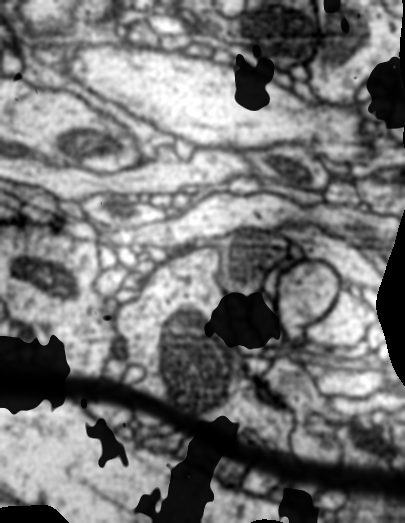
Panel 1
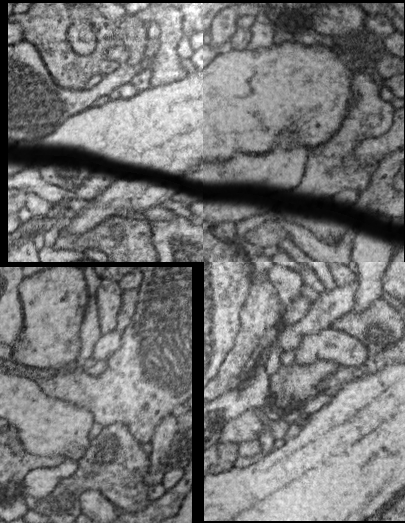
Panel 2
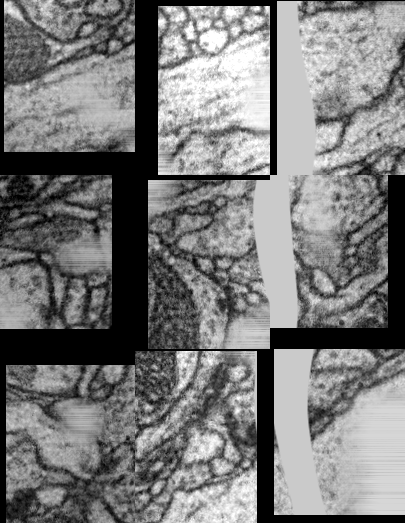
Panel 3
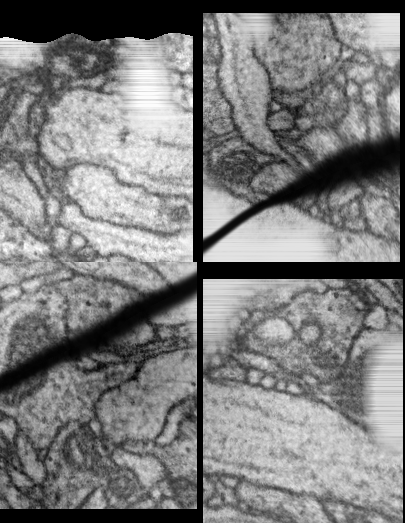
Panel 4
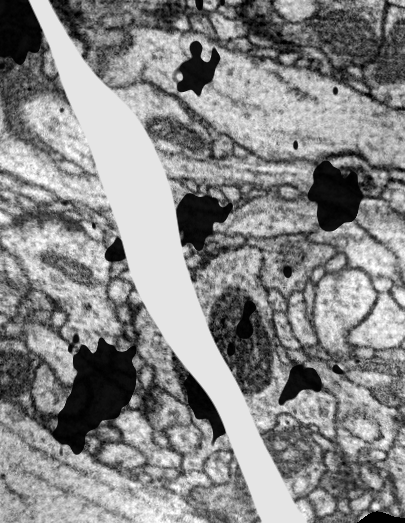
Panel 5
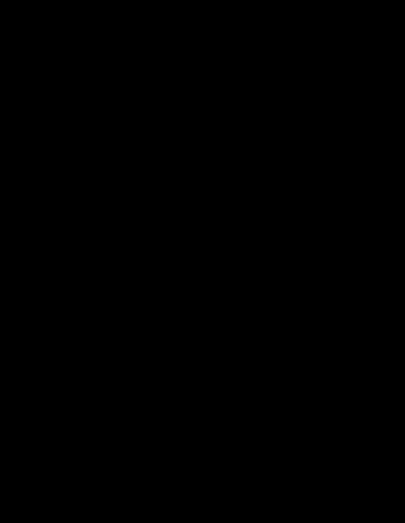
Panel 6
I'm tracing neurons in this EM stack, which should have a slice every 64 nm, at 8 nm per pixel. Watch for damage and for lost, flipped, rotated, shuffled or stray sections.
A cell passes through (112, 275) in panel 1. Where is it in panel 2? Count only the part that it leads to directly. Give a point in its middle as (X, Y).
(288, 284)

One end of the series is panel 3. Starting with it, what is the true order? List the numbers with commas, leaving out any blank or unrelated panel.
3, 2, 4, 5, 1

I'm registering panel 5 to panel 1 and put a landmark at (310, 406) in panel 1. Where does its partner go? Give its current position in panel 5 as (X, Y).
(347, 396)

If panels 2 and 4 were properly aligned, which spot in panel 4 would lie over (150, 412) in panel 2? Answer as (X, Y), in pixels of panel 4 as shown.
(39, 419)

